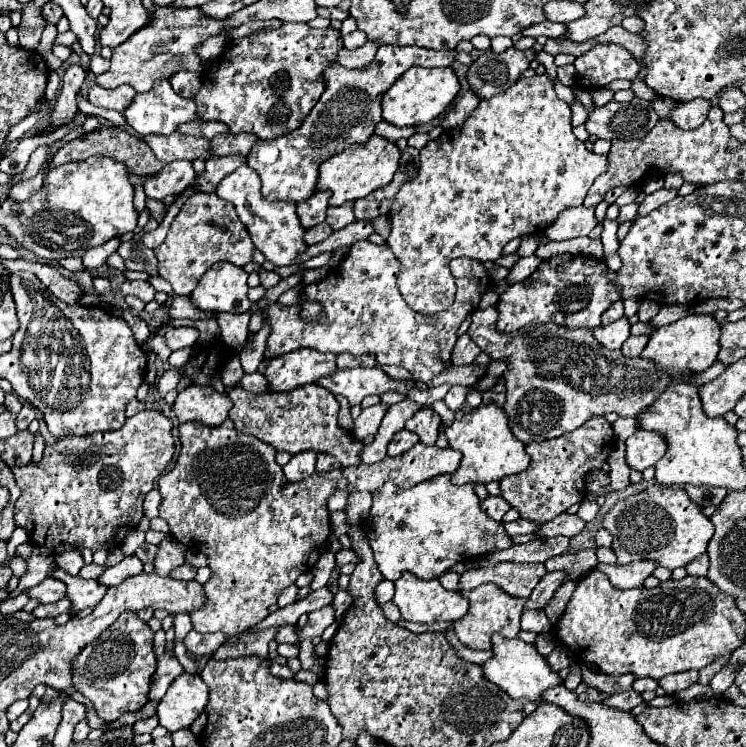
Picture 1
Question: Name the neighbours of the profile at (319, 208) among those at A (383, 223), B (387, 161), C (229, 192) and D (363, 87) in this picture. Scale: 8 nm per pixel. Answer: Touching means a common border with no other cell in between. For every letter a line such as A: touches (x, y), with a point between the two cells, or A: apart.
A: apart
B: touches (328, 192)
C: touches (298, 219)
D: touches (306, 199)

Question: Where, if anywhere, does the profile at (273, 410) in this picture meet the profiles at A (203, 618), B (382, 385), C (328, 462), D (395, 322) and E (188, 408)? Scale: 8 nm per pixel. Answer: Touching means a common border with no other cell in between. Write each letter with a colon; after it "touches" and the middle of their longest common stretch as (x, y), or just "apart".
A: touches (251, 435)
B: touches (325, 388)
C: touches (332, 455)
D: apart
E: touches (232, 403)

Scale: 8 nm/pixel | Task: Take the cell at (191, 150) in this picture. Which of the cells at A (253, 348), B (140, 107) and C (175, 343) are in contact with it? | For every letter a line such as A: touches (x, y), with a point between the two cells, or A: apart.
A: apart
B: touches (160, 133)
C: apart

